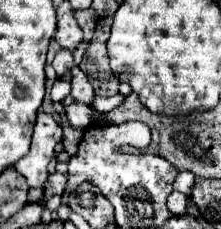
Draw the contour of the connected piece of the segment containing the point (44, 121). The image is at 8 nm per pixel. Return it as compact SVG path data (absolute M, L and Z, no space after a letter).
M40 112L34 124L32 134L32 148L30 152L16 162L16 170L28 180L30 186L44 186L44 180L48 180L48 164L52 162L54 146L62 138L60 124L50 116Z

